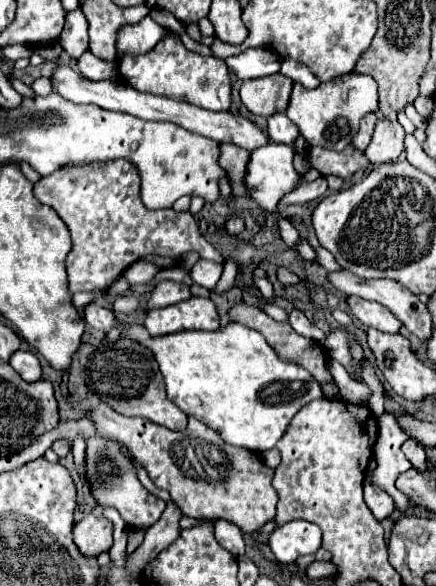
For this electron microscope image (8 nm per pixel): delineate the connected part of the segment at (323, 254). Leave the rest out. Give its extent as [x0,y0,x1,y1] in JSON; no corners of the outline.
[315,246,339,272]

